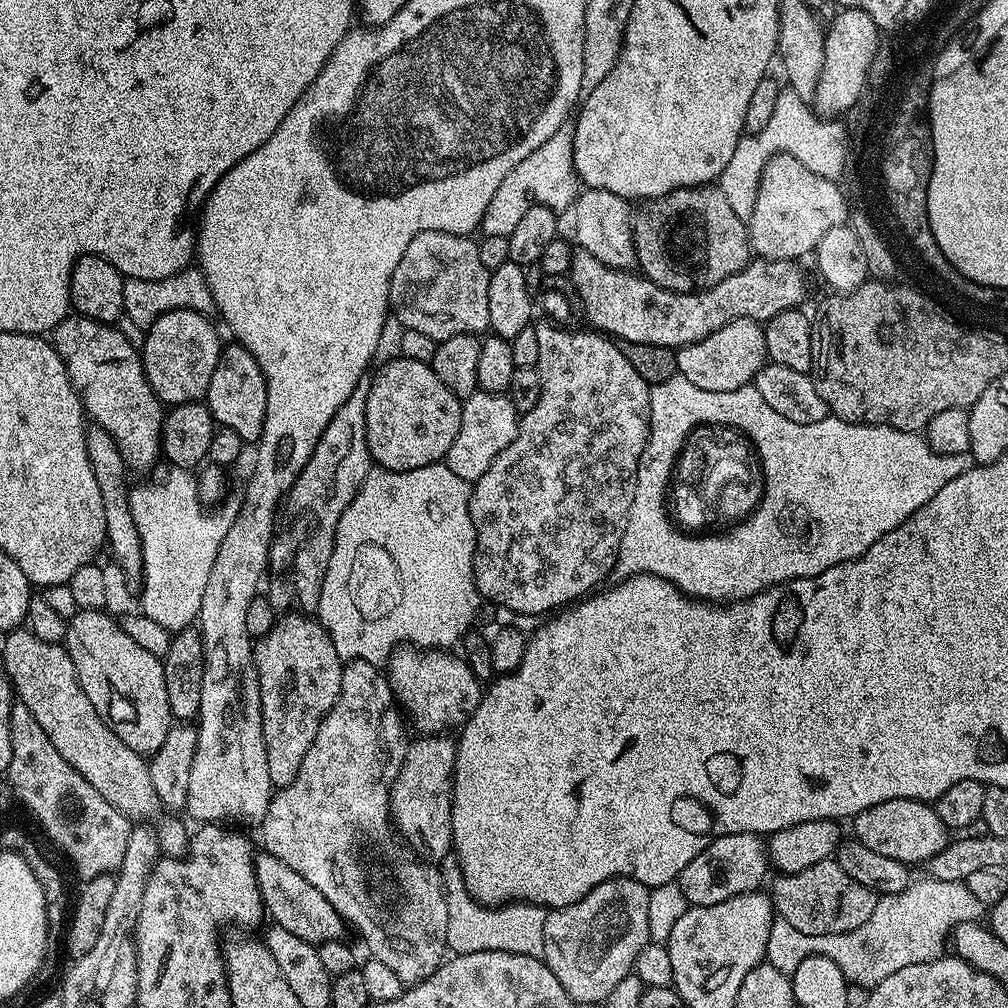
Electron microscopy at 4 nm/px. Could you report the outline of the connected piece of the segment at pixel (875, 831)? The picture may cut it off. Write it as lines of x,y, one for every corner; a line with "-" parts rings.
891,800
862,810
851,821
855,839
877,854
886,854
909,866
923,865
950,842
949,829
940,823
935,807
922,800

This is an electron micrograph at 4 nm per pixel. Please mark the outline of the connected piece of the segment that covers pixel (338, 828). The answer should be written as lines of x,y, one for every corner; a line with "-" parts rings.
365,660
349,663
342,674
342,690
338,694
334,706
321,722
318,734
314,738
310,750
306,752
306,758
302,760
302,766
298,770
294,782
279,789
268,803
268,809
262,821
262,829
264,828
262,848
274,858
286,862
286,866
290,866
290,870
298,870
298,874
302,874
302,878
306,878
306,882
310,882
310,886
314,886
314,890
318,890
322,894
322,898
326,898
326,902
330,902
330,906
334,906
334,910
344,920
345,925
351,931
353,928
364,939
364,944
368,947
367,955
371,959
382,962
385,966
390,966
390,970
394,970
394,974
398,974
398,978
403,984
411,986
421,984
426,978
430,978
430,974
434,974
434,970
440,968
446,959
449,947
446,942
446,894
439,867
435,863
421,858
407,843
402,842
393,821
390,819
392,784
402,770
410,743
410,736
404,733
404,728
406,729
406,724
402,719
401,709
394,703
394,695
387,675
382,674
377,665
367,664

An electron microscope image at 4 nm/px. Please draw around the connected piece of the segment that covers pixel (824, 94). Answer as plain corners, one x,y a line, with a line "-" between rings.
840,8
837,13
824,35
822,78
818,78
814,101
815,111
824,118
840,118
843,112
850,111
859,102
864,83
868,80
868,71
872,63
877,63
876,52
882,43
881,29
877,28
870,14
862,14
862,10
853,8

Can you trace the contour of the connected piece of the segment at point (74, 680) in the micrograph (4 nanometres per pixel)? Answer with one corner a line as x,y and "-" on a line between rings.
27,627
15,628
4,640
2,667
8,671
19,703
25,704
38,718
38,726
46,730
46,738
54,742
54,750
66,758
66,762
79,765
86,782
133,822
148,822
162,808
158,794
151,782
149,761
139,752
130,750
103,716
94,710
86,690
82,690
78,670
64,648
63,643
42,642
42,638
29,632

